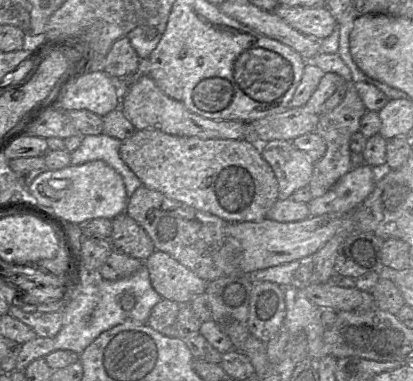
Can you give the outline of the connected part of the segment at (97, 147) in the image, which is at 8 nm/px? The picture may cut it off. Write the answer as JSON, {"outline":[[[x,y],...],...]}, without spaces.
{"outline":[[[106,134],[83,136],[80,146],[70,154],[71,165],[80,165],[89,161],[102,160],[123,179],[127,200],[142,183],[123,162],[119,155],[122,141]]]}

